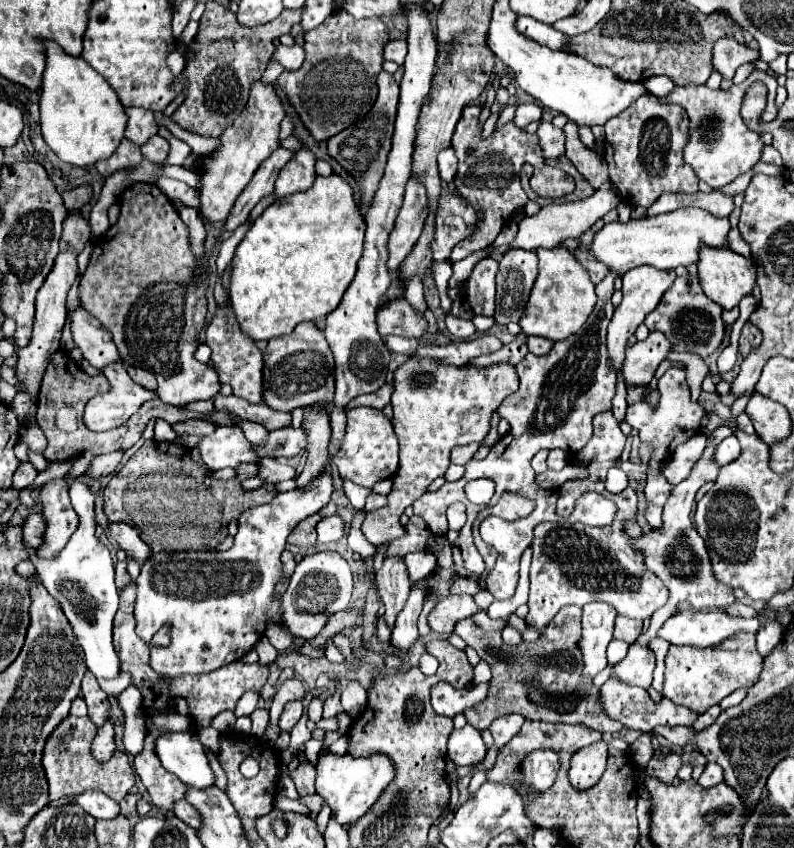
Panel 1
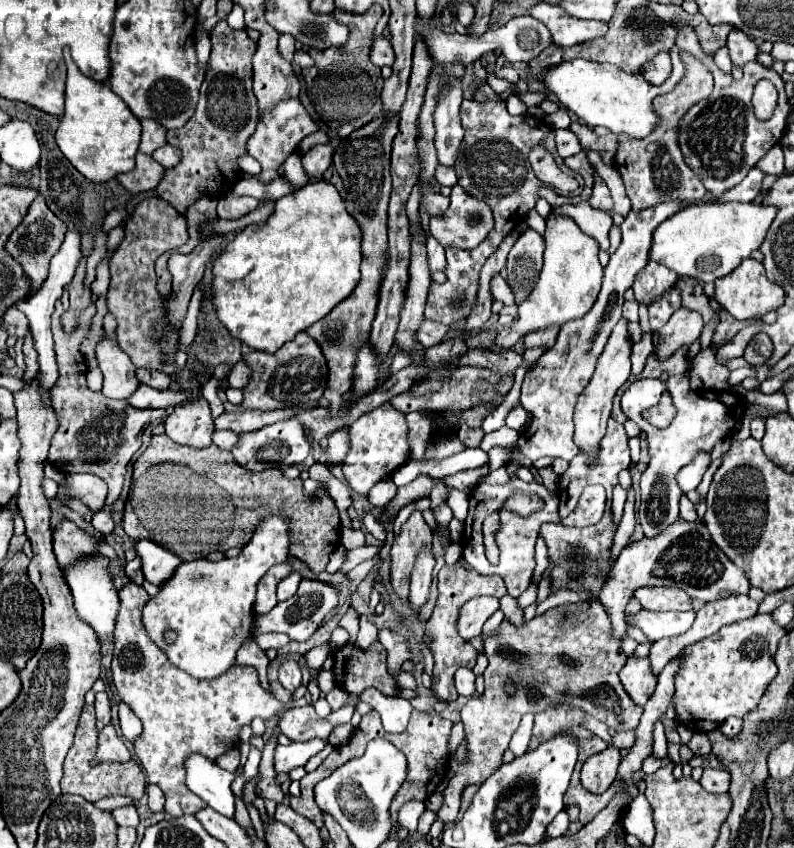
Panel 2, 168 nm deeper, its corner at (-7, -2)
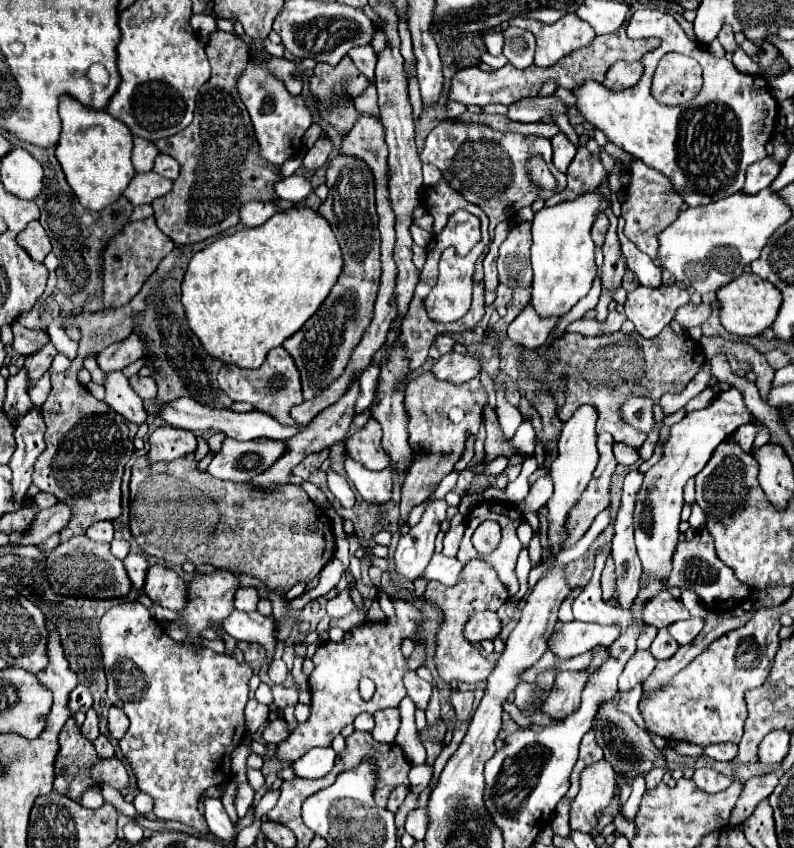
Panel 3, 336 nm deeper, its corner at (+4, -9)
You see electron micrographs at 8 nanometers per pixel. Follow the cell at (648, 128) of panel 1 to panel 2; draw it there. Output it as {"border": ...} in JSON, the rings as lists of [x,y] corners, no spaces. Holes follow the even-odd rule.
{"border":[[[682,54],[682,60],[688,68],[686,76],[670,94],[658,96],[654,102],[654,110],[660,118],[656,130],[652,130],[652,134],[648,134],[648,138],[642,140],[628,138],[626,134],[618,134],[618,146],[612,166],[624,178],[626,194],[632,202],[632,210],[644,210],[666,200],[700,200],[706,196],[704,184],[696,178],[696,174],[686,166],[682,158],[682,150],[678,144],[678,128],[680,128],[680,118],[684,118],[688,108],[712,92],[712,74],[696,58],[688,54]]]}

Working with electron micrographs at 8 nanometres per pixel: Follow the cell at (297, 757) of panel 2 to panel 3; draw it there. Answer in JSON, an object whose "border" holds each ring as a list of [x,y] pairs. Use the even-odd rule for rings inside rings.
{"border":[[[391,597],[395,605],[395,615],[389,619],[383,619],[379,623],[365,621],[363,625],[347,631],[341,641],[337,643],[321,643],[313,655],[315,669],[309,675],[309,691],[311,691],[311,717],[299,725],[285,743],[277,745],[275,757],[281,763],[291,763],[303,757],[313,747],[331,747],[331,741],[335,735],[341,733],[341,729],[355,721],[359,713],[375,713],[387,707],[397,707],[399,701],[407,695],[403,685],[403,675],[407,671],[415,671],[421,665],[425,665],[425,639],[419,633],[419,625],[425,621],[423,613],[409,601],[401,597]],[[389,637],[389,645],[379,639]],[[405,639],[411,639],[415,643],[415,649],[409,659],[403,659],[401,643]],[[369,677],[375,683],[375,695],[373,701],[367,703],[359,695],[359,679]],[[389,701],[389,703],[387,703]]]}

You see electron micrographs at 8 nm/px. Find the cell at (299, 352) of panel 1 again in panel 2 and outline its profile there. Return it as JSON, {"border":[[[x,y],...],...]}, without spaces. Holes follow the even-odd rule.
{"border":[[[306,332],[296,334],[292,342],[286,342],[276,354],[250,352],[244,360],[252,368],[252,378],[248,386],[242,390],[244,400],[238,406],[224,404],[226,412],[242,412],[242,410],[276,410],[276,408],[292,408],[298,404],[306,404],[312,400],[320,400],[328,382],[328,364],[326,358],[314,338]]]}

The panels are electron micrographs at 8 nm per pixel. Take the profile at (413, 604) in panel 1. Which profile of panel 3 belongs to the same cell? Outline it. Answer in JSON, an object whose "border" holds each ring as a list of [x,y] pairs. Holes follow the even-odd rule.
{"border":[[[429,499],[429,505],[421,521],[399,539],[399,547],[395,551],[395,565],[399,575],[403,575],[409,581],[415,581],[425,571],[433,555],[439,525],[443,523],[445,517],[447,517],[447,501]]]}

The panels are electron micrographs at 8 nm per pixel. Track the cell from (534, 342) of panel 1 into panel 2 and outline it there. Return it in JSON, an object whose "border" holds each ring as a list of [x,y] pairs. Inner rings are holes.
{"border":[[[558,326],[552,328],[542,328],[542,330],[534,330],[530,334],[524,336],[524,346],[526,348],[552,348],[556,344],[556,336],[558,336]]]}

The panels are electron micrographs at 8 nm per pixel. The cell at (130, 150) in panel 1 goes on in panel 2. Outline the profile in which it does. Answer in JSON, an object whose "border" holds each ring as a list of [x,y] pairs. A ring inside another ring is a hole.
{"border":[[[136,154],[136,168],[128,174],[118,174],[116,180],[132,194],[154,190],[164,176],[164,168],[148,154]]]}

